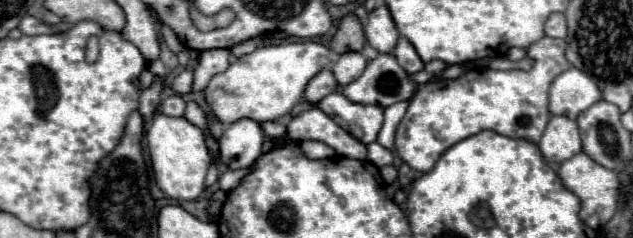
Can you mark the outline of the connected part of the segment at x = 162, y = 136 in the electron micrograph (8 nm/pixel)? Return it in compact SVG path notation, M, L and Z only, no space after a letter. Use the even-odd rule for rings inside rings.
M158 113L152 121L152 127L146 131L148 139L148 151L152 169L156 175L158 187L176 201L192 201L204 191L204 179L206 171L210 167L210 149L206 145L204 131L196 125L192 125L186 117L168 117Z

